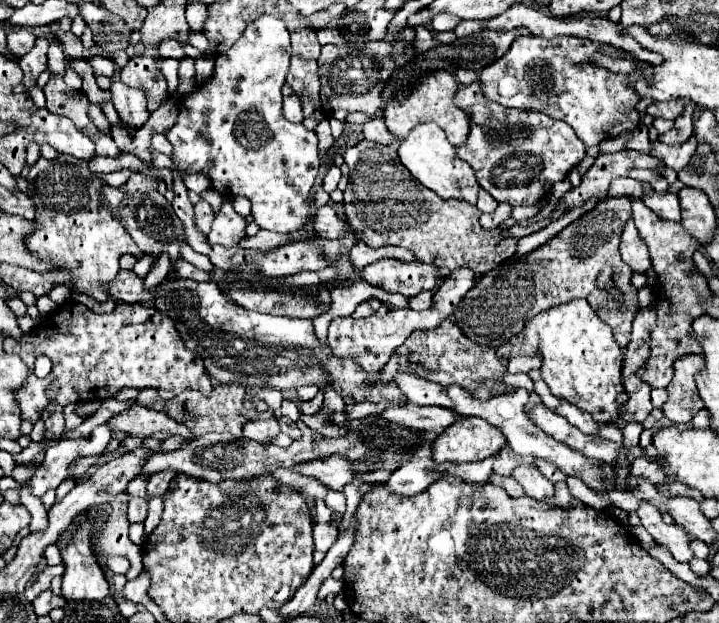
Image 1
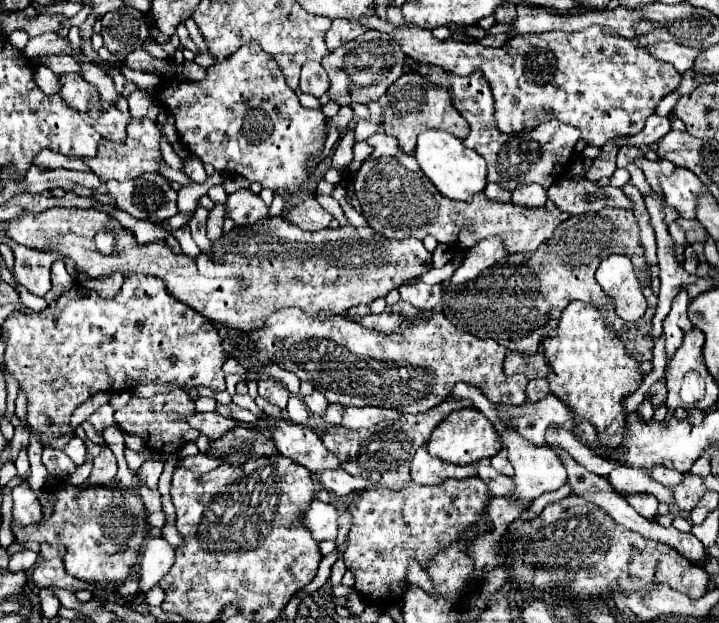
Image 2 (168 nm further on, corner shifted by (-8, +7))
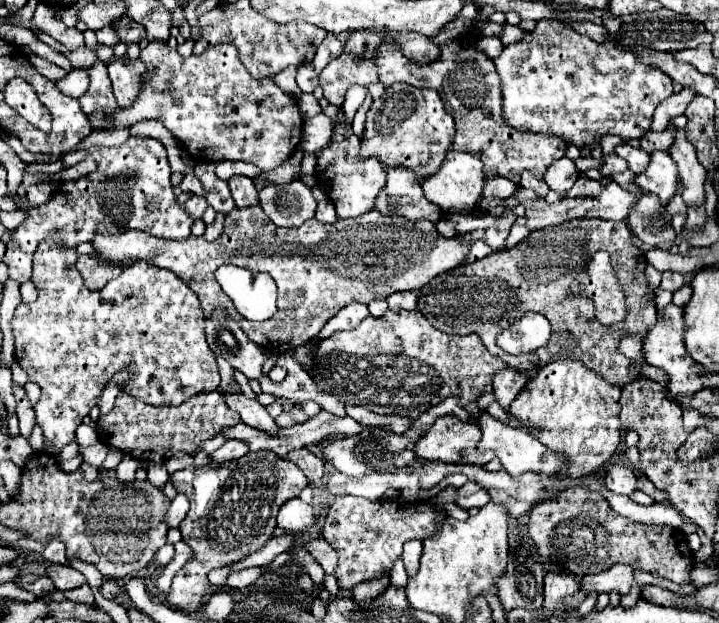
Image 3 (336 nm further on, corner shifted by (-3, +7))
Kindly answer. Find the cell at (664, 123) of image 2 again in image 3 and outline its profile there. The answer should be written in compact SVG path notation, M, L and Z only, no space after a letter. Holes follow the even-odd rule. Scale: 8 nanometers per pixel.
M685 88L681 92L673 92L667 100L663 100L657 110L655 110L655 116L653 116L653 124L651 124L651 130L665 130L671 120L679 114L685 112L685 108L689 106L691 98L695 98L695 92L691 88Z

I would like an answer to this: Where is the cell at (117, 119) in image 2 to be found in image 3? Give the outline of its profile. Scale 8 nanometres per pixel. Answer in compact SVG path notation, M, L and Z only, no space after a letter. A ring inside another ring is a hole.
M99 62L91 70L87 70L87 74L91 80L89 90L87 90L87 94L83 94L79 98L83 112L91 114L99 108L117 108L115 96L111 92L111 80L107 76L107 66L103 62Z

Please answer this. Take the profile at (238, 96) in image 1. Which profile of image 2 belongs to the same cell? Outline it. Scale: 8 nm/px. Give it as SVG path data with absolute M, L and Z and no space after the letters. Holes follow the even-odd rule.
M254 42L250 44L244 44L240 50L236 50L230 58L226 58L224 62L220 64L214 64L206 70L206 78L200 80L200 82L190 82L190 80L170 80L164 84L164 88L160 90L158 98L166 104L166 108L172 112L174 120L176 120L176 130L178 130L178 136L180 140L186 144L186 148L198 156L204 164L212 164L218 172L226 172L226 176L242 176L246 178L248 182L260 182L262 188L270 188L274 194L284 194L286 200L290 200L310 178L310 174L316 170L318 162L314 160L320 150L324 148L324 142L326 142L326 116L322 114L322 110L306 110L300 106L298 102L298 96L294 94L294 90L286 84L286 78L280 70L280 66L276 66L276 60L270 56L270 54L264 54L264 50L260 50L260 46L254 46Z

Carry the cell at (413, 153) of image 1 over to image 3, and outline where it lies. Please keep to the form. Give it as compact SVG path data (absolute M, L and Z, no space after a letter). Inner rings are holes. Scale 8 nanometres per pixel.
M449 150L445 154L445 160L441 162L439 172L433 174L431 178L423 180L421 188L425 192L425 198L431 200L433 204L437 204L443 212L447 212L447 214L469 214L469 212L473 212L473 208L477 206L477 202L481 198L483 182L485 182L483 164L477 156L467 154L467 152Z

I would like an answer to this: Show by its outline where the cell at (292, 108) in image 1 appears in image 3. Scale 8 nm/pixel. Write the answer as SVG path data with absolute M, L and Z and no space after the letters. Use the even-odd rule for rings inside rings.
M303 94L297 100L297 104L299 104L299 110L301 110L305 120L309 120L309 118L313 118L313 116L317 116L321 112L321 106L319 106L319 102L317 102L317 98L313 94Z

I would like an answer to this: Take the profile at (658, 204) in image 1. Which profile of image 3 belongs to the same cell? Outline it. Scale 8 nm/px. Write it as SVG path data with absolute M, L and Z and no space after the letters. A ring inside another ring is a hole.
M619 144L619 146L615 148L615 154L621 156L621 158L625 158L629 170L635 172L635 174L639 174L639 172L643 172L643 170L647 168L649 154L647 154L645 150L641 150L641 148L633 148L633 146L629 146L629 144Z

